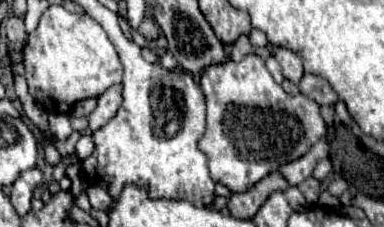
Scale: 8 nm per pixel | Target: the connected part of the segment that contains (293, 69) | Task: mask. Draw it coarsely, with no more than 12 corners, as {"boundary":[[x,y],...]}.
{"boundary":[[290,49],[274,53],[282,75],[298,83],[302,79],[302,59]]}

